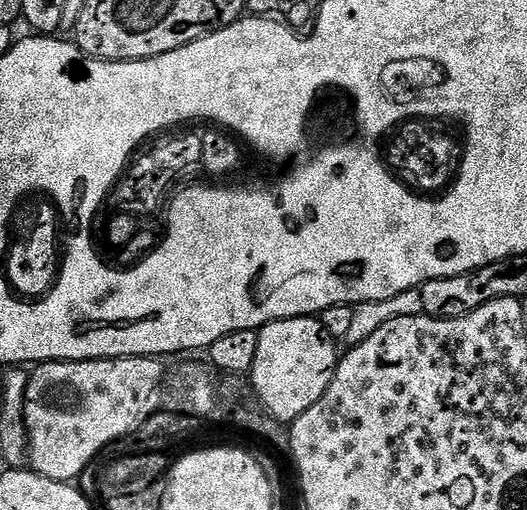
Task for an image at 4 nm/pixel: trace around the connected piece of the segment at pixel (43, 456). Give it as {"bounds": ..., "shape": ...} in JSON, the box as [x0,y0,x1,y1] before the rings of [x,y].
{"bounds":[24,357,166,482],"shape":[[[114,357],[102,361],[45,361],[30,373],[25,393],[24,421],[28,429],[31,468],[55,481],[75,482],[76,476],[107,447],[111,441],[127,438],[145,416],[144,408],[156,393],[166,369],[155,357]]]}

